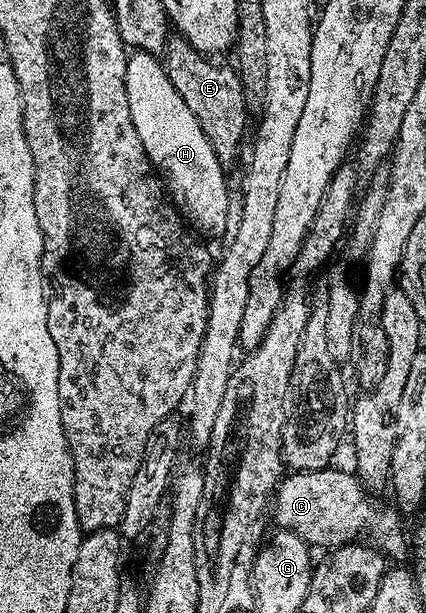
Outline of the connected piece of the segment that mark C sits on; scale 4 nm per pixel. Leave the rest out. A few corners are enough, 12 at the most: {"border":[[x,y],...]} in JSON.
{"border":[[351,470],[298,471],[270,503],[313,548],[409,554],[401,512]]}

